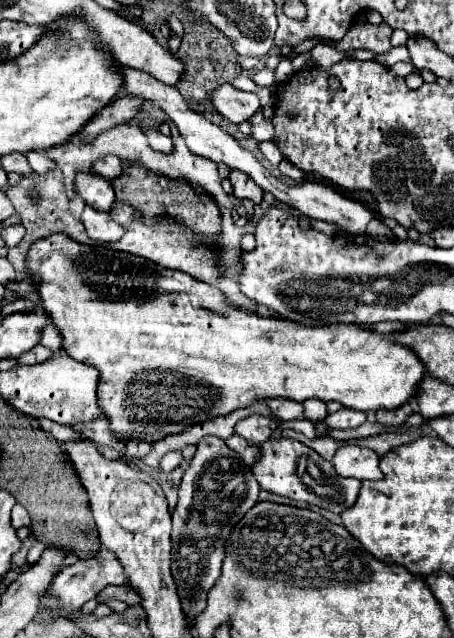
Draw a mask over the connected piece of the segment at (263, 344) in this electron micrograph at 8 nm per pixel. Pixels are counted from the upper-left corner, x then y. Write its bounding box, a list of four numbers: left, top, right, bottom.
[27,232,425,444]

